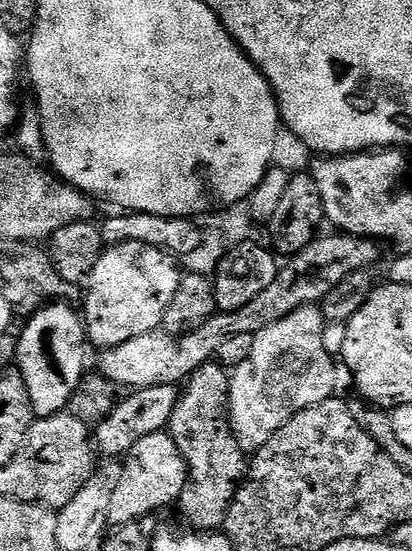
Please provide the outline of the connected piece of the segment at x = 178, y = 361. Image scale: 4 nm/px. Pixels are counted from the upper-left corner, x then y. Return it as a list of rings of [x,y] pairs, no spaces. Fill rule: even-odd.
[[[321,235],[312,240],[310,246],[306,246],[297,256],[291,257],[285,263],[288,265],[285,268],[283,265],[277,271],[274,282],[270,282],[270,286],[266,286],[266,290],[262,290],[262,294],[258,294],[254,302],[233,312],[217,311],[216,315],[202,322],[198,330],[185,332],[182,336],[175,337],[163,330],[157,330],[142,334],[138,338],[130,338],[130,342],[122,342],[122,346],[109,348],[101,355],[104,357],[100,360],[99,371],[128,390],[163,384],[179,385],[187,381],[194,374],[194,370],[209,363],[219,353],[220,344],[226,342],[226,338],[234,338],[234,334],[261,332],[299,308],[319,305],[324,296],[330,294],[330,290],[334,290],[338,282],[342,282],[342,278],[371,269],[371,264],[380,256],[381,245],[373,237],[332,235],[336,236]]]

